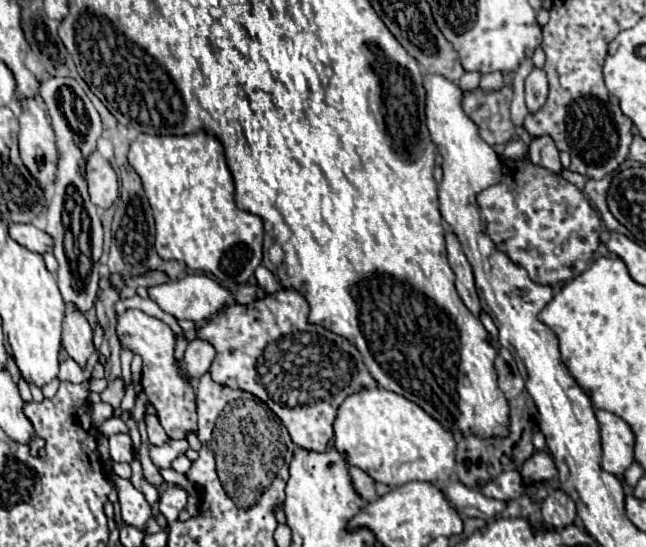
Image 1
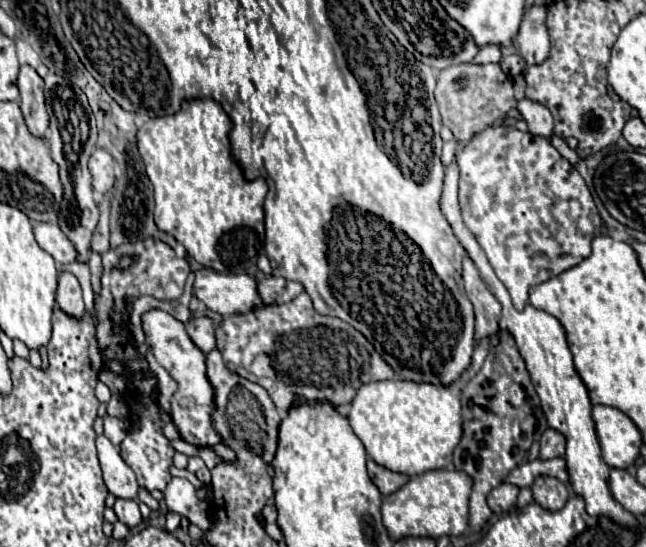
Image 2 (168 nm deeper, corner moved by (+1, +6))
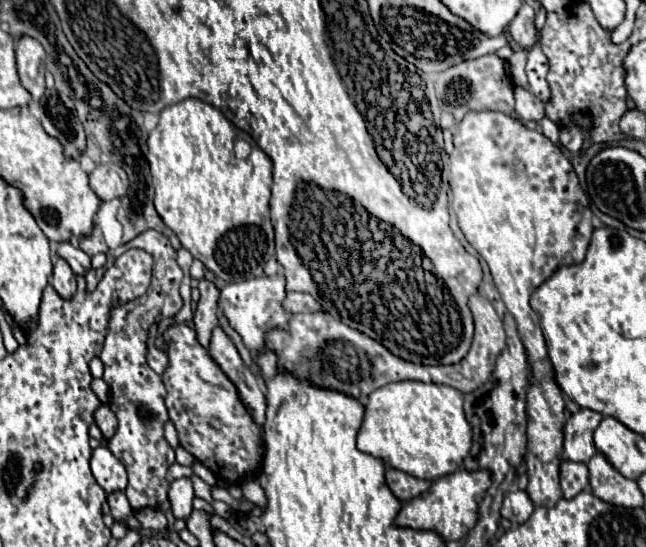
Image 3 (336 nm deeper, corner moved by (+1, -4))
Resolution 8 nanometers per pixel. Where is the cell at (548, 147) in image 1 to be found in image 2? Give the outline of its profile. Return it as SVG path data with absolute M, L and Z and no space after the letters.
M528 98L518 100L516 104L522 118L528 122L528 130L536 136L550 138L552 136L552 114L546 106L540 106L540 102L532 102Z

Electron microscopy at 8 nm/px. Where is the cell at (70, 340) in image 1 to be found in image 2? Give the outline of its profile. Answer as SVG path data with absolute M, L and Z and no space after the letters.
M60 272L58 276L58 290L56 290L56 304L70 316L82 318L84 314L84 302L82 302L82 290L74 274Z

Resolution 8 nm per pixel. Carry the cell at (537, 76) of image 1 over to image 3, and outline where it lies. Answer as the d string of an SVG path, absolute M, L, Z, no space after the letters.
M524 4L520 8L516 18L508 26L508 34L512 36L514 44L524 48L524 50L530 50L530 48L534 48L540 42L540 32L534 26L534 8L532 6Z

